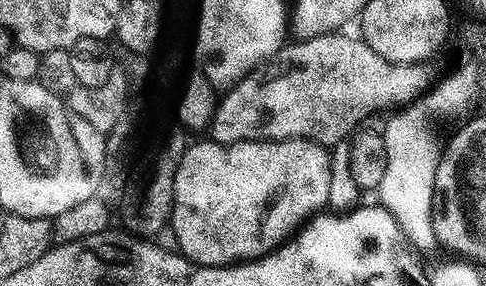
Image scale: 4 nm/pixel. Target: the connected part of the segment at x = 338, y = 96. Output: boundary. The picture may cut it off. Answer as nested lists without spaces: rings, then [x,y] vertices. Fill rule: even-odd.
[[[330,33],[328,35],[317,35],[314,39],[305,39],[304,41],[293,41],[284,48],[283,55],[290,59],[289,67],[281,67],[278,71],[270,73],[266,79],[261,79],[254,85],[250,91],[245,91],[240,95],[239,92],[233,91],[229,96],[220,100],[217,108],[217,116],[214,117],[211,124],[212,142],[214,143],[278,143],[279,141],[287,141],[288,139],[310,139],[313,143],[320,143],[322,147],[332,148],[334,143],[340,143],[348,140],[365,122],[372,117],[376,111],[381,111],[384,107],[388,109],[394,108],[396,105],[404,105],[412,102],[424,95],[429,88],[435,83],[435,74],[433,75],[433,63],[426,61],[423,63],[396,63],[395,61],[387,61],[387,57],[379,57],[379,53],[375,53],[375,49],[371,49],[371,45],[367,45],[364,38],[358,37],[356,34],[345,35],[346,33]]]

